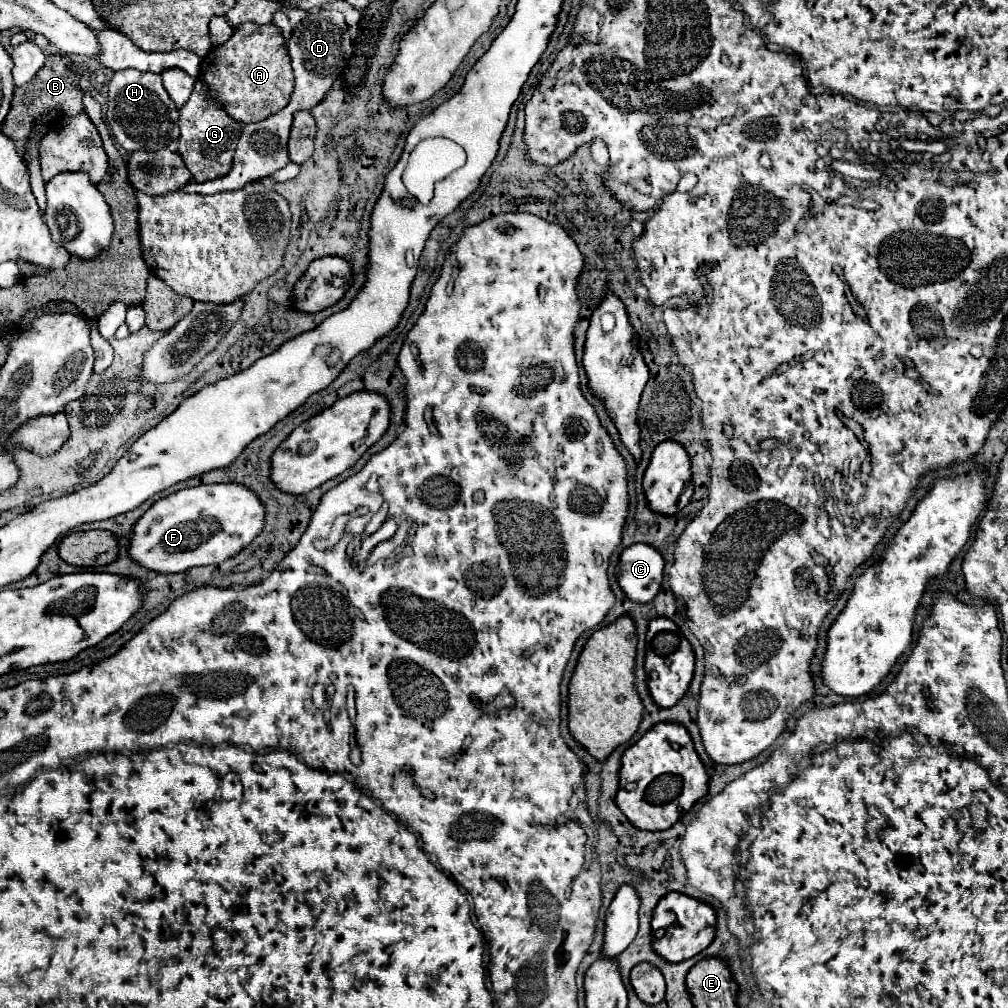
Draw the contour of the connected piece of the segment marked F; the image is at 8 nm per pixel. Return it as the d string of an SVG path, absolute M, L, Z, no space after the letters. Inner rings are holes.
M200 484L160 498L134 526L130 556L156 572L184 572L194 566L222 564L244 550L262 530L266 510L254 490L244 484Z

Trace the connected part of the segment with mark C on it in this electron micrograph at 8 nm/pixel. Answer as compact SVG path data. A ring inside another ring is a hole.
M632 544L620 556L618 582L630 600L646 604L660 590L664 566L666 562L662 554L654 550L654 546Z

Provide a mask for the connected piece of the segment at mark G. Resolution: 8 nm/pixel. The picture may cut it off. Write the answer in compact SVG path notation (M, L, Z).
M196 80L190 100L180 108L180 138L178 138L180 140L178 152L184 158L184 164L196 182L214 180L228 174L240 132L242 124L228 116L224 106L220 106L220 102L216 102L216 98L210 96L210 90L208 86L204 86L204 82Z

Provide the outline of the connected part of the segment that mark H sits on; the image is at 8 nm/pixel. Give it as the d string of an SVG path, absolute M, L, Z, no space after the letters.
M126 68L114 72L108 84L108 122L114 140L128 152L158 150L178 138L178 108L170 100L160 74Z

